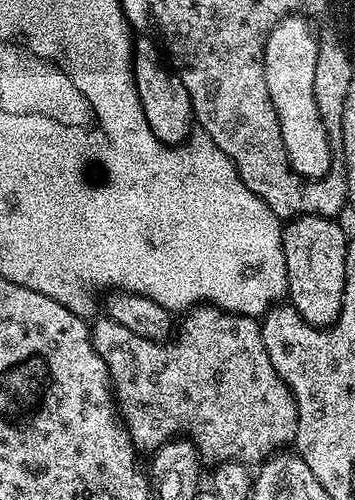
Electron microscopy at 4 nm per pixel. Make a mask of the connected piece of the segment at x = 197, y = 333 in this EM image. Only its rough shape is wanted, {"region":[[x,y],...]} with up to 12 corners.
{"region":[[199,304],[165,342],[90,324],[153,454],[254,466],[298,425],[255,317]]}

